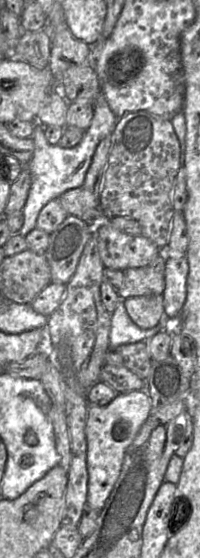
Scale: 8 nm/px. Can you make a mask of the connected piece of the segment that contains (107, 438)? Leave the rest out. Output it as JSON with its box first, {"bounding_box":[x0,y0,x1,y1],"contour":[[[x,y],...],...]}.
{"bounding_box":[85,390,151,511],"contour":[[[146,390],[117,394],[105,406],[88,405],[85,436],[87,442],[87,504],[101,511],[116,483],[126,449],[150,415],[151,403]]]}

